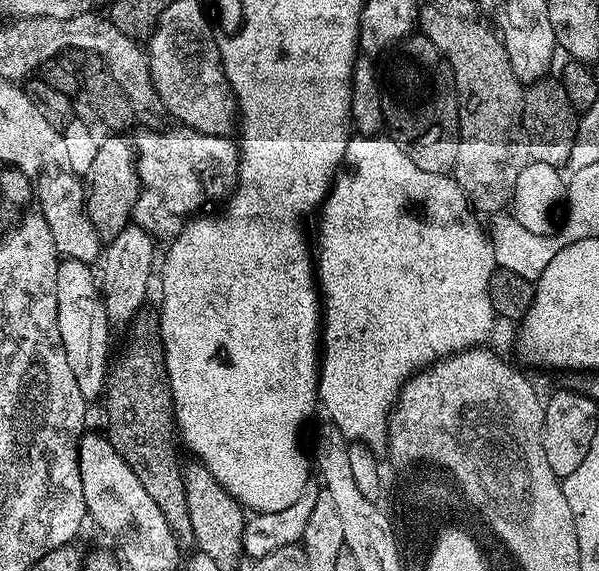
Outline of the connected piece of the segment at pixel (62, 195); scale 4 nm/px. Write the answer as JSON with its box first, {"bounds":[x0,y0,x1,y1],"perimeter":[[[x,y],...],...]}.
{"bounds":[37,170,101,265],"perimeter":[[[67,170],[62,171],[51,173],[48,171],[38,177],[37,208],[43,213],[45,222],[49,222],[49,231],[53,234],[53,246],[57,246],[60,257],[79,260],[82,264],[90,265],[91,260],[100,259],[101,241],[97,232],[93,230],[93,222],[89,222],[87,217],[85,186],[79,176]]]}

